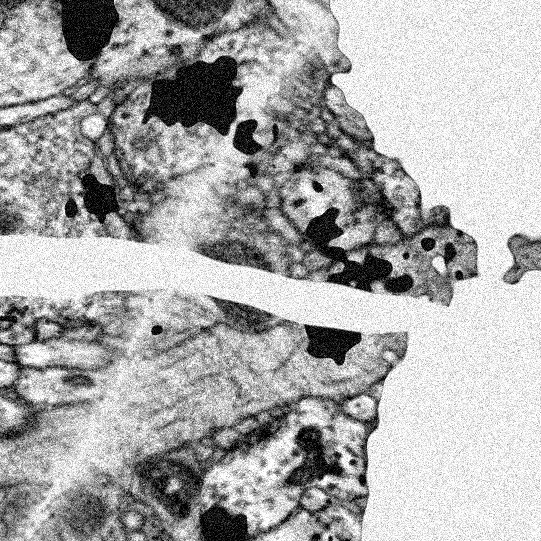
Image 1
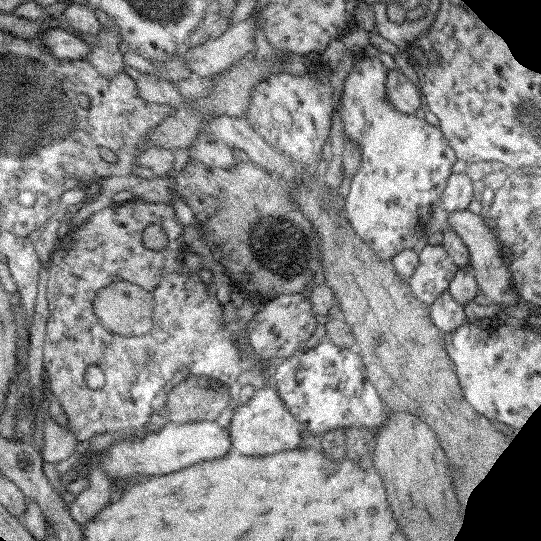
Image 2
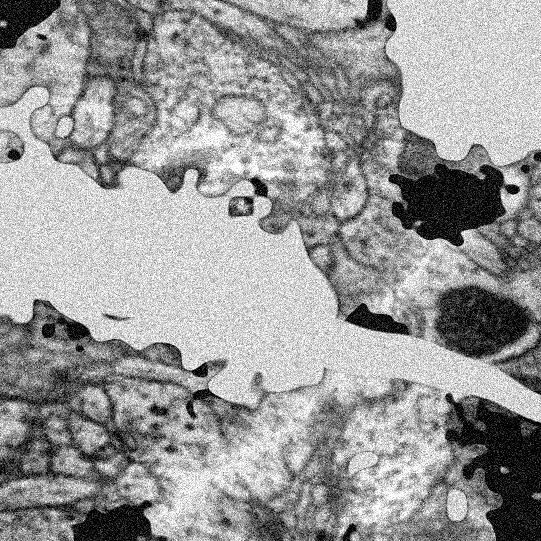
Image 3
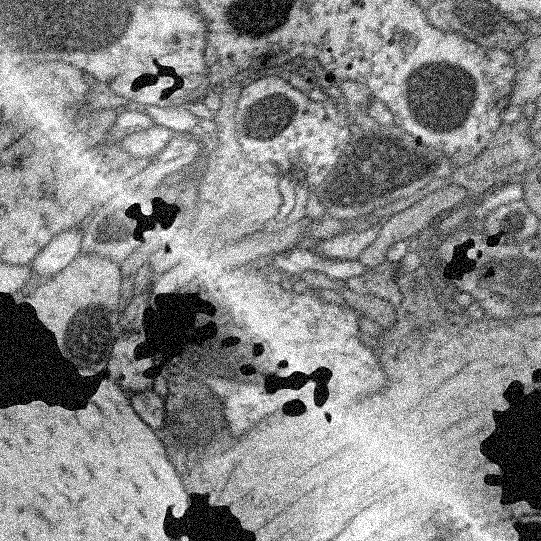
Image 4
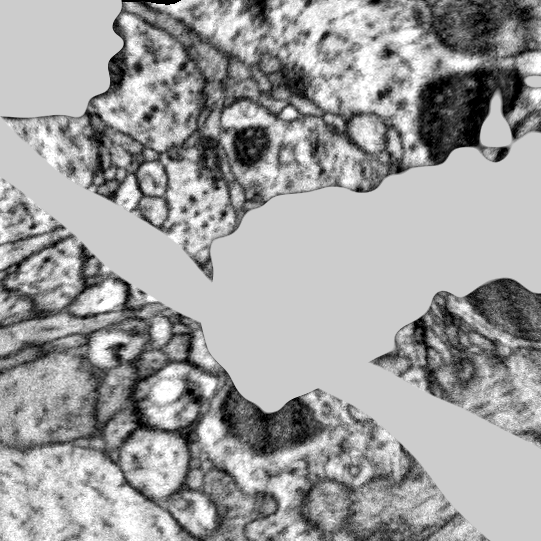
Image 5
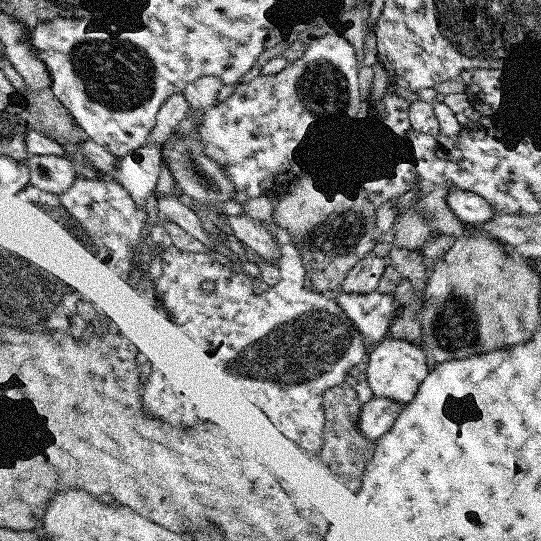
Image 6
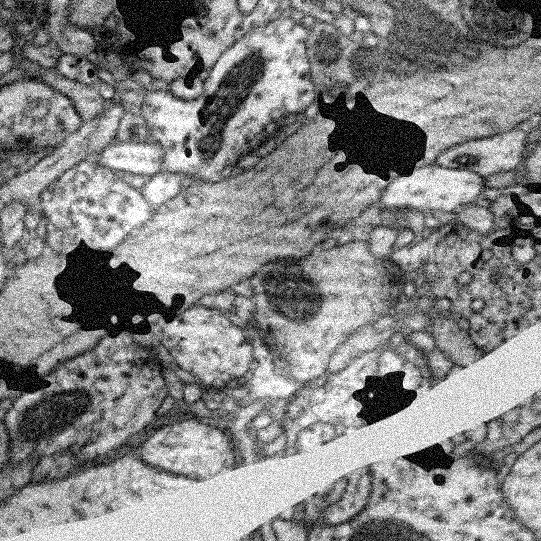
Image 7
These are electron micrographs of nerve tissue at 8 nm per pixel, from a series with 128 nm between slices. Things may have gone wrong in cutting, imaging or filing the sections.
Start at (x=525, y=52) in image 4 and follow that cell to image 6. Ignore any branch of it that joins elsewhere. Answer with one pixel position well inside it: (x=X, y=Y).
(x=17, y=36)

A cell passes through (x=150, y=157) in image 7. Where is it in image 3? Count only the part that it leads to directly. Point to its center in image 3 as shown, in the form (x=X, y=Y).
(x=48, y=489)

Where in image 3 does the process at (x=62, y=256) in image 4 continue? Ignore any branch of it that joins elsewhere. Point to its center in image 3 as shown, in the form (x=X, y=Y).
(x=93, y=401)

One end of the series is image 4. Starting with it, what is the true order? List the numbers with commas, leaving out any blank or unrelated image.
4, 6, 5, 3, 2, 1, 7

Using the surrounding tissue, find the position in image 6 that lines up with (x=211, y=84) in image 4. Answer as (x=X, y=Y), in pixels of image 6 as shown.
(x=375, y=48)

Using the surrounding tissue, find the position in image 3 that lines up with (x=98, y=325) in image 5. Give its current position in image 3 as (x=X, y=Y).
(x=73, y=368)

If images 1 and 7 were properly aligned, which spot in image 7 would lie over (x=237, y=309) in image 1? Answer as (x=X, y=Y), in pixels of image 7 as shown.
(x=287, y=275)

